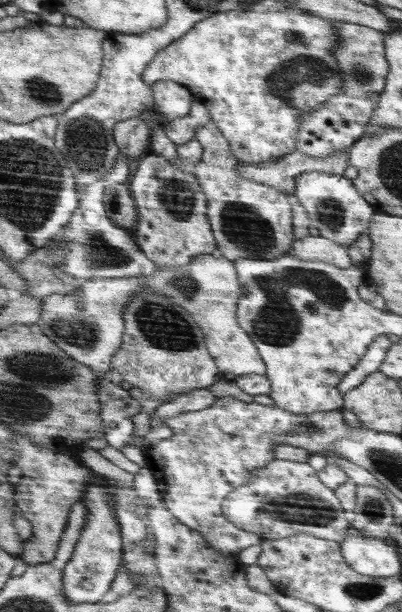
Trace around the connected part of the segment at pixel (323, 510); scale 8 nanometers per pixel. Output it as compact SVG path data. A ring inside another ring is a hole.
M282 459L271 460L267 466L257 468L249 482L233 490L223 503L224 517L233 522L239 529L249 533L257 533L263 539L281 539L299 533L309 534L321 539L343 542L347 533L347 519L341 509L339 498L334 489L329 489L320 481L319 473L308 462L287 461Z

